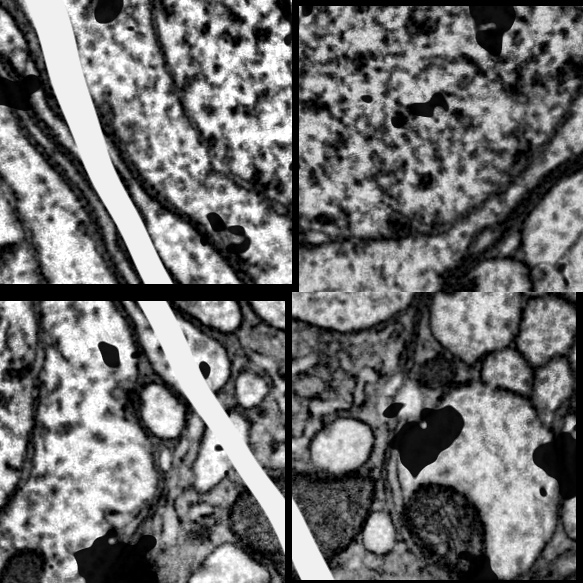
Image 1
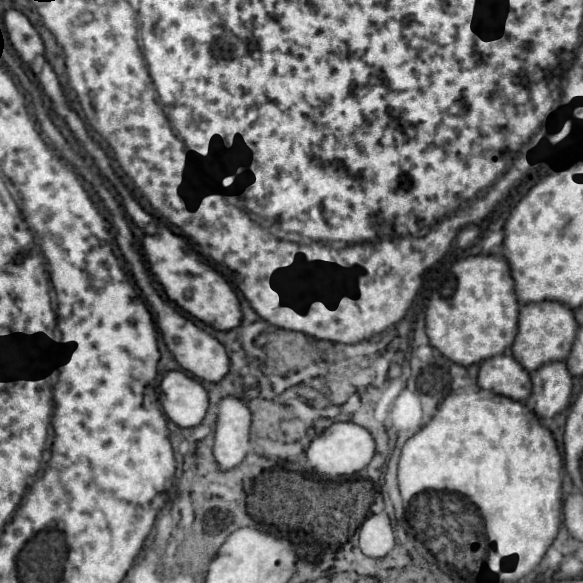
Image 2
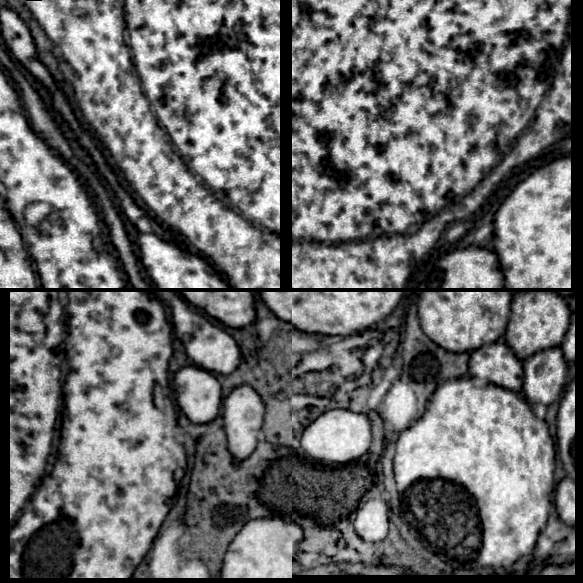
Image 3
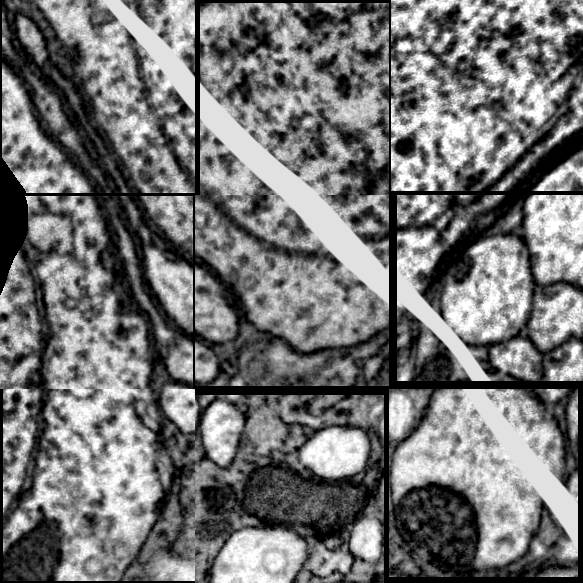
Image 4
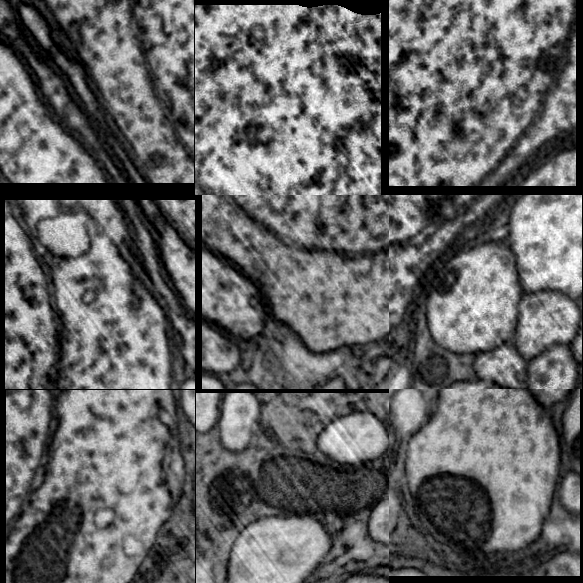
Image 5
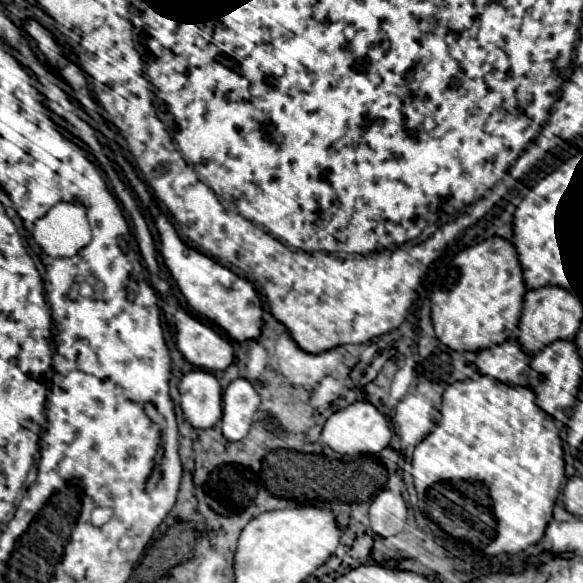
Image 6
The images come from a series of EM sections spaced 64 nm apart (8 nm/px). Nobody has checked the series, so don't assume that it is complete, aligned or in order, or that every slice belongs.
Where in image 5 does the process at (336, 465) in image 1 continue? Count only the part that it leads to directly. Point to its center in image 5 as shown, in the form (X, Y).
(355, 439)

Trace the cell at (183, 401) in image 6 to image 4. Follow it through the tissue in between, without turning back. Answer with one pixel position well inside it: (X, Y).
(184, 402)

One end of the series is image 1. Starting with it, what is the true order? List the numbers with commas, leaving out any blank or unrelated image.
1, 2, 3, 4, 5, 6

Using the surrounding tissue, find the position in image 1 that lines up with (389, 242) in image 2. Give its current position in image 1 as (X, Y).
(409, 242)

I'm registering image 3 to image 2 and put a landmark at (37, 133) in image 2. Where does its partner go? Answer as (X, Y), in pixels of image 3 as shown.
(25, 129)

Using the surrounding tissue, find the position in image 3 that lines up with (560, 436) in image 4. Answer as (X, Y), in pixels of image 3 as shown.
(551, 440)

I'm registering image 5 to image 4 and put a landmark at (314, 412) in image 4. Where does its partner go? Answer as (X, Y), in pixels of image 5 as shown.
(328, 404)

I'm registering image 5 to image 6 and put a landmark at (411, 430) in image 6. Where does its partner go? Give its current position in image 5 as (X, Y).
(408, 423)

